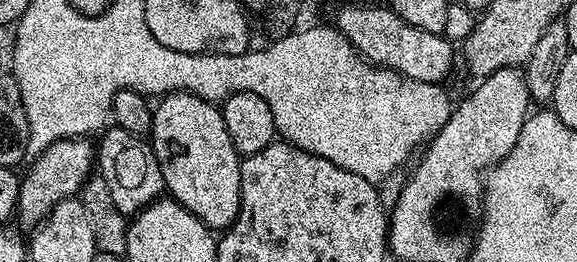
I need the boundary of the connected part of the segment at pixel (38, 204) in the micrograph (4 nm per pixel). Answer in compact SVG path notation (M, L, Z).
M82 137L58 140L30 161L31 169L22 173L19 182L17 220L30 226L38 225L51 213L53 206L57 206L57 202L72 199L78 193L95 164L95 148L89 143Z

